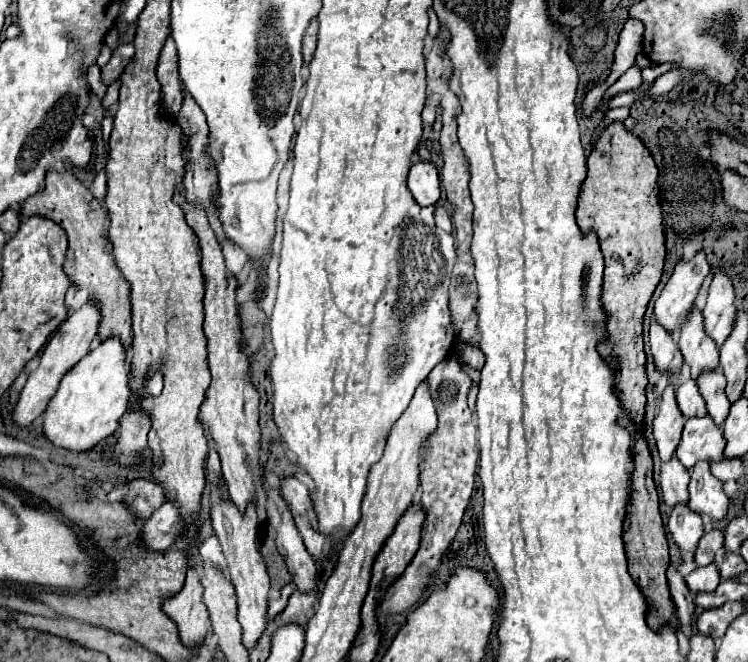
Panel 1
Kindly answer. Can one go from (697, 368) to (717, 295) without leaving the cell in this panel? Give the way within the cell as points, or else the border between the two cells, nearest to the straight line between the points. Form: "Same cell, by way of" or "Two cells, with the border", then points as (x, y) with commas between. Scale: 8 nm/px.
Two cells, with the border (703, 312), (705, 332), (708, 334), (709, 340), (711, 340), (713, 344), (716, 344), (716, 347), (719, 350)

